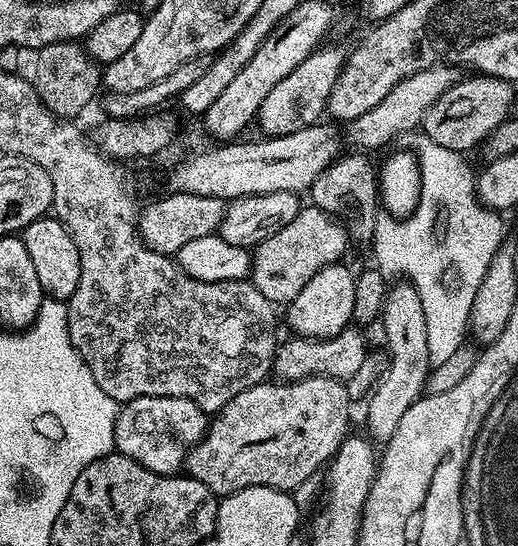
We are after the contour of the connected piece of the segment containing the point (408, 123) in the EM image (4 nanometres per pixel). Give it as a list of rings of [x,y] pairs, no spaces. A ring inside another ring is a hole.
[[[437,64],[428,70],[420,70],[404,78],[404,82],[392,86],[388,98],[384,98],[380,106],[372,106],[368,114],[360,114],[360,118],[351,120],[345,125],[347,138],[354,143],[355,149],[370,150],[366,148],[380,148],[396,136],[410,132],[413,128],[417,129],[424,114],[428,114],[428,110],[436,102],[436,98],[440,98],[440,94],[447,92],[459,79],[459,69],[453,64]]]

